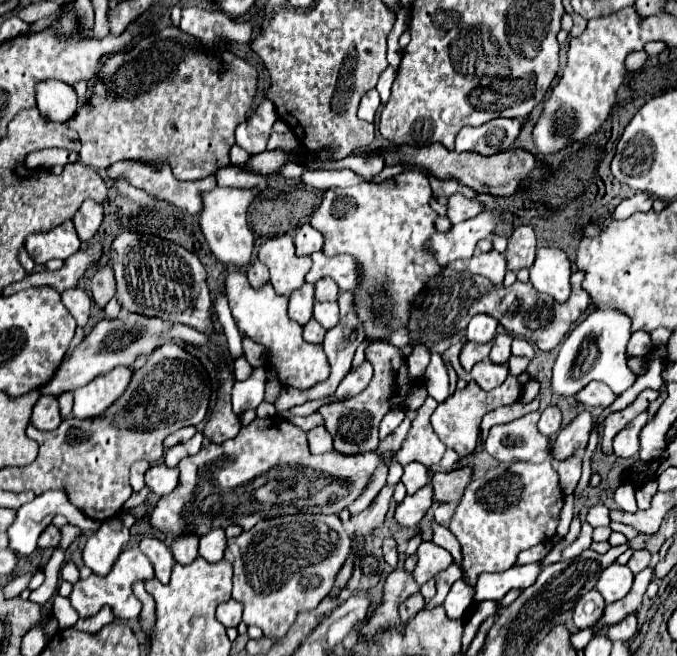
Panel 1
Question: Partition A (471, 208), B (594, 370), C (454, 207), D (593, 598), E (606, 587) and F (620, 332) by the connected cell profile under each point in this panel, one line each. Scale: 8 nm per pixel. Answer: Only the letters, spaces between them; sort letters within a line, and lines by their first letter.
A C
B F
D
E

